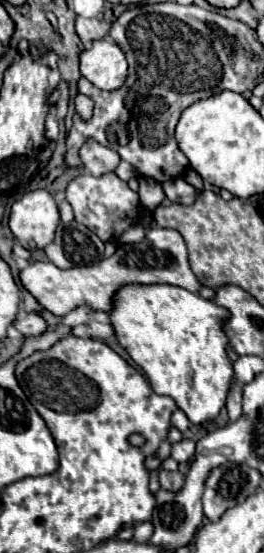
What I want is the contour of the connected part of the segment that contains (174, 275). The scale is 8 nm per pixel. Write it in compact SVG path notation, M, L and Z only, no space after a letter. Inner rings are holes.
M163 227L149 229L141 243L117 247L117 251L109 259L103 259L89 267L59 269L51 261L35 261L21 271L21 283L47 311L51 311L57 317L65 317L79 305L85 305L93 311L111 313L115 293L119 291L119 287L127 283L135 283L135 285L167 283L167 285L183 287L191 293L199 293L201 289L201 283L197 281L195 273L189 267L187 247L183 237L177 231Z

